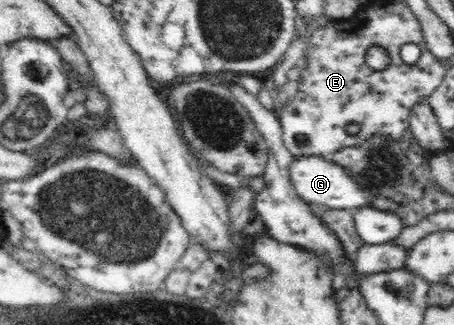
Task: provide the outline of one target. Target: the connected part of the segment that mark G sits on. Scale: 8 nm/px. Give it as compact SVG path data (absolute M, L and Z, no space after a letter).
M312 155L294 157L288 169L288 175L298 197L316 208L354 211L368 206L372 199L370 193L364 191L352 179L352 175L344 171L344 167L340 167L336 163L328 163L328 161L324 161L324 157Z

